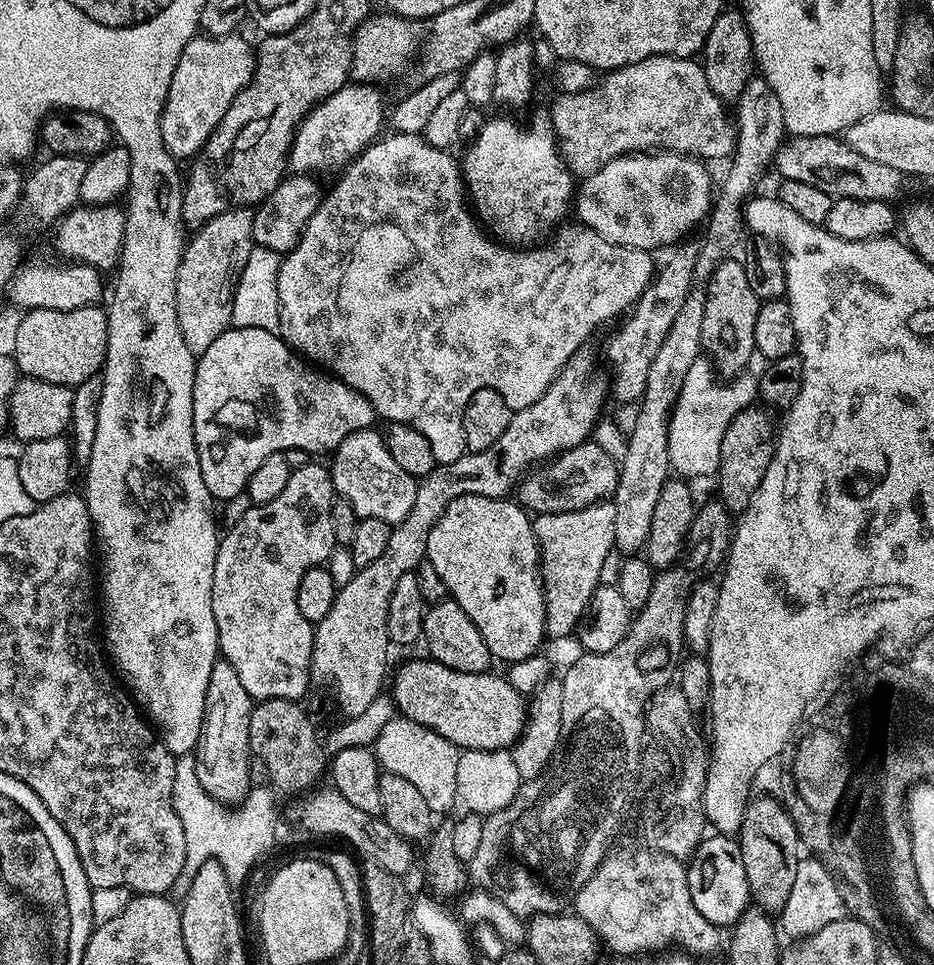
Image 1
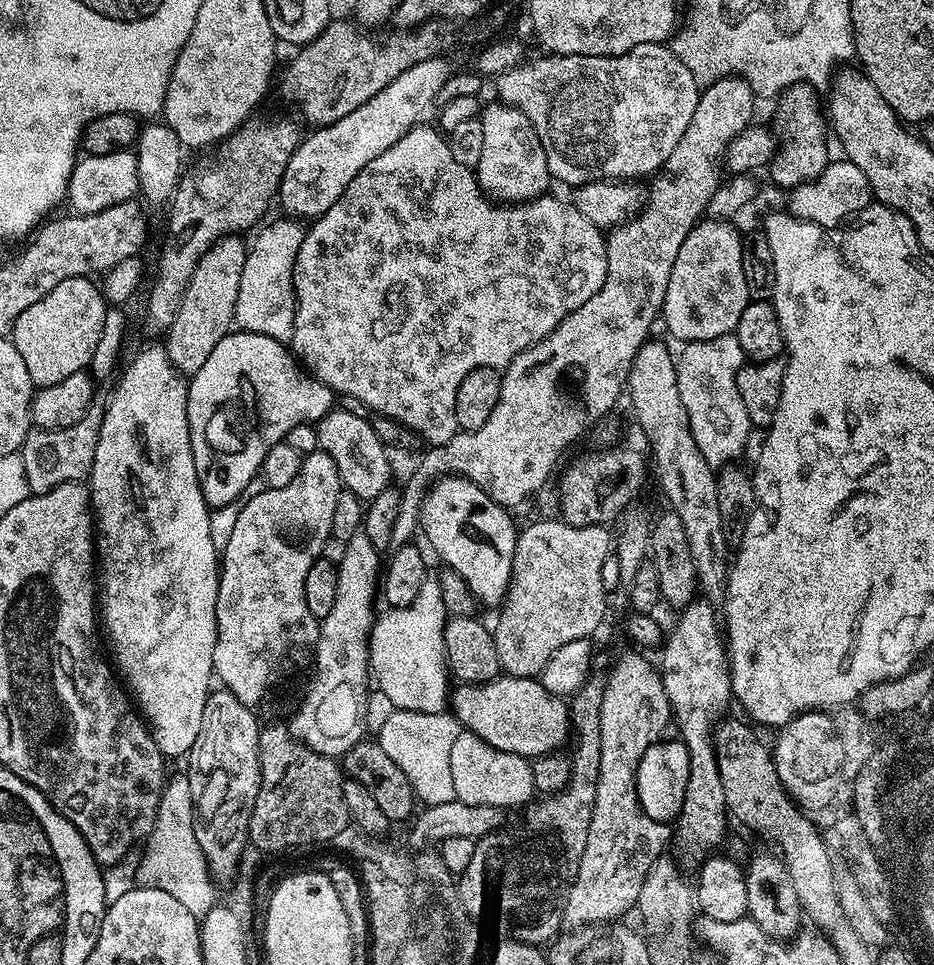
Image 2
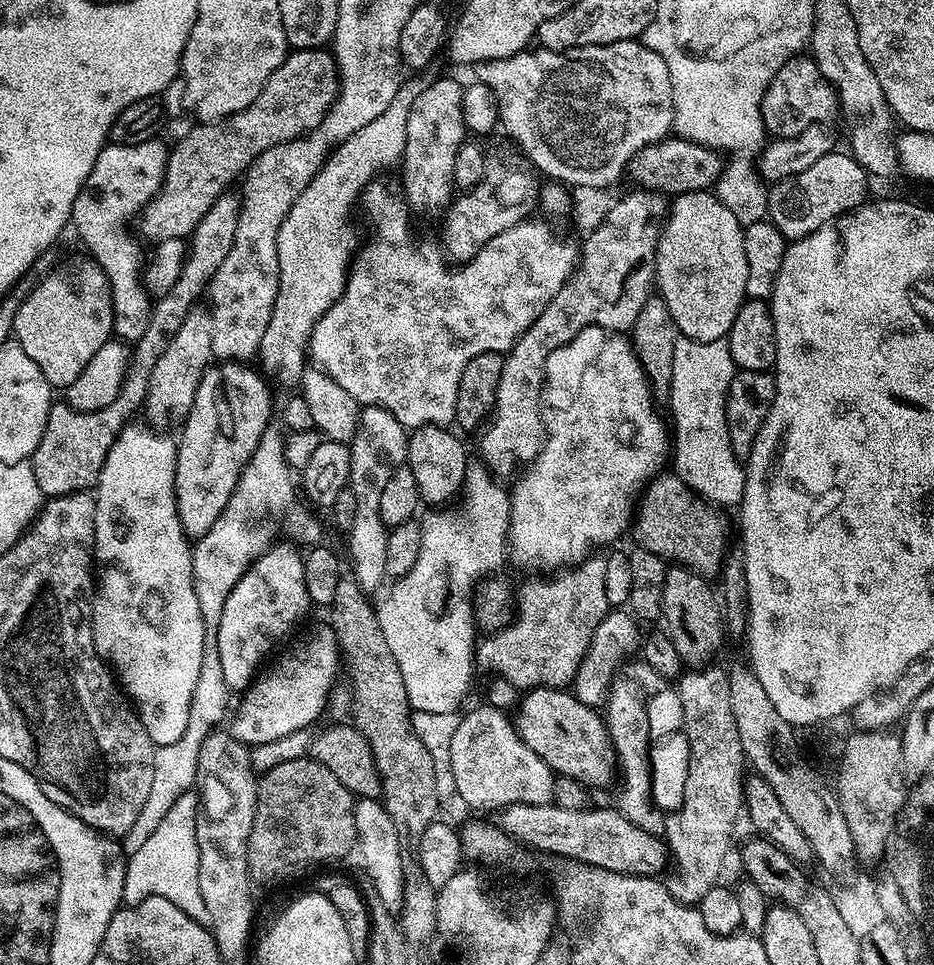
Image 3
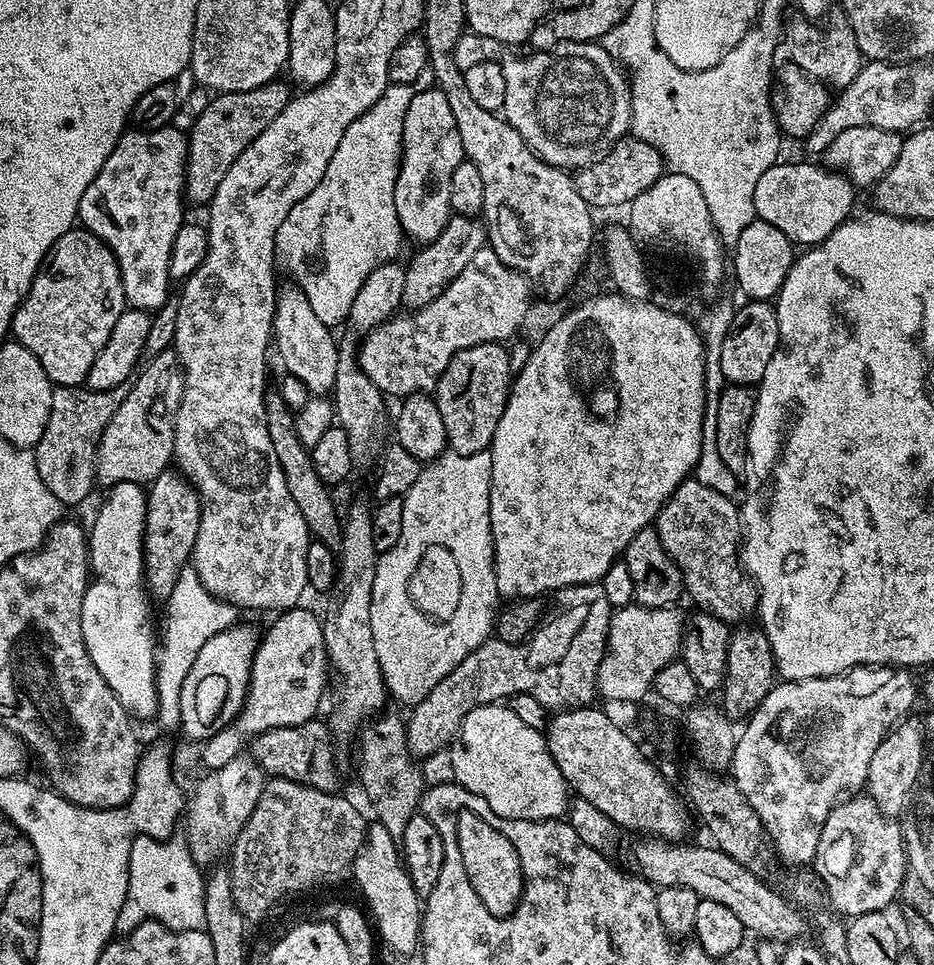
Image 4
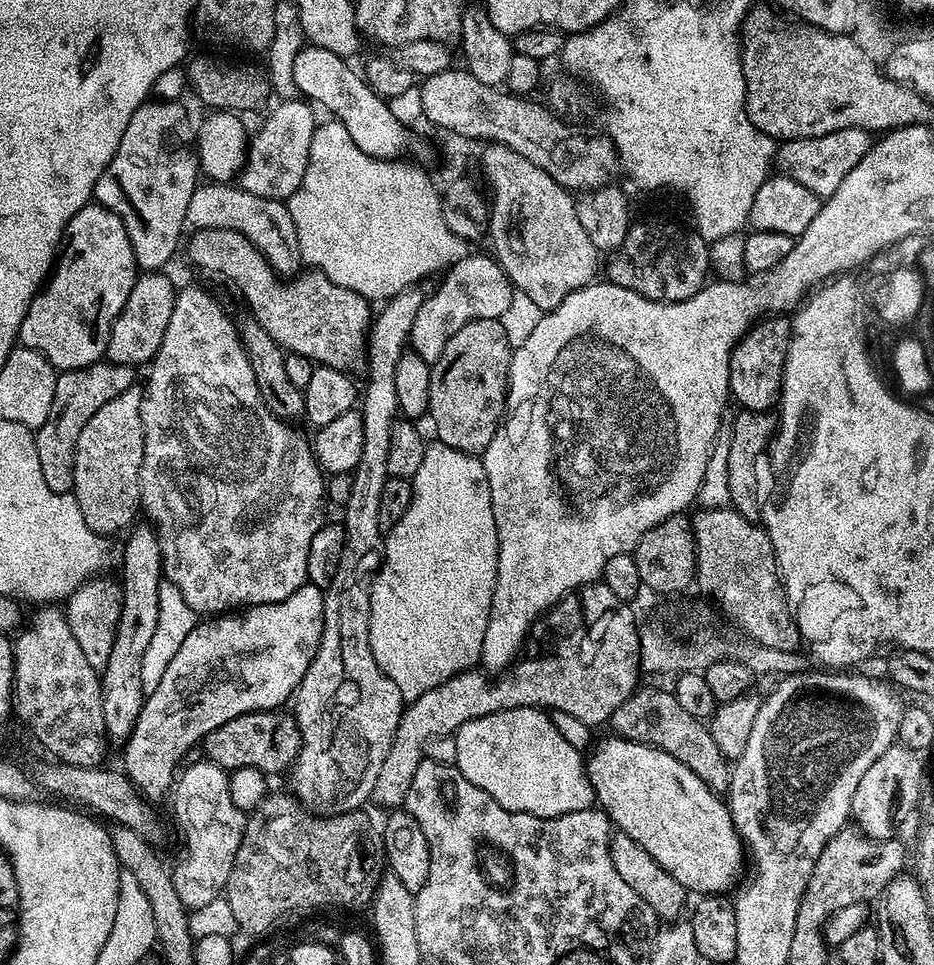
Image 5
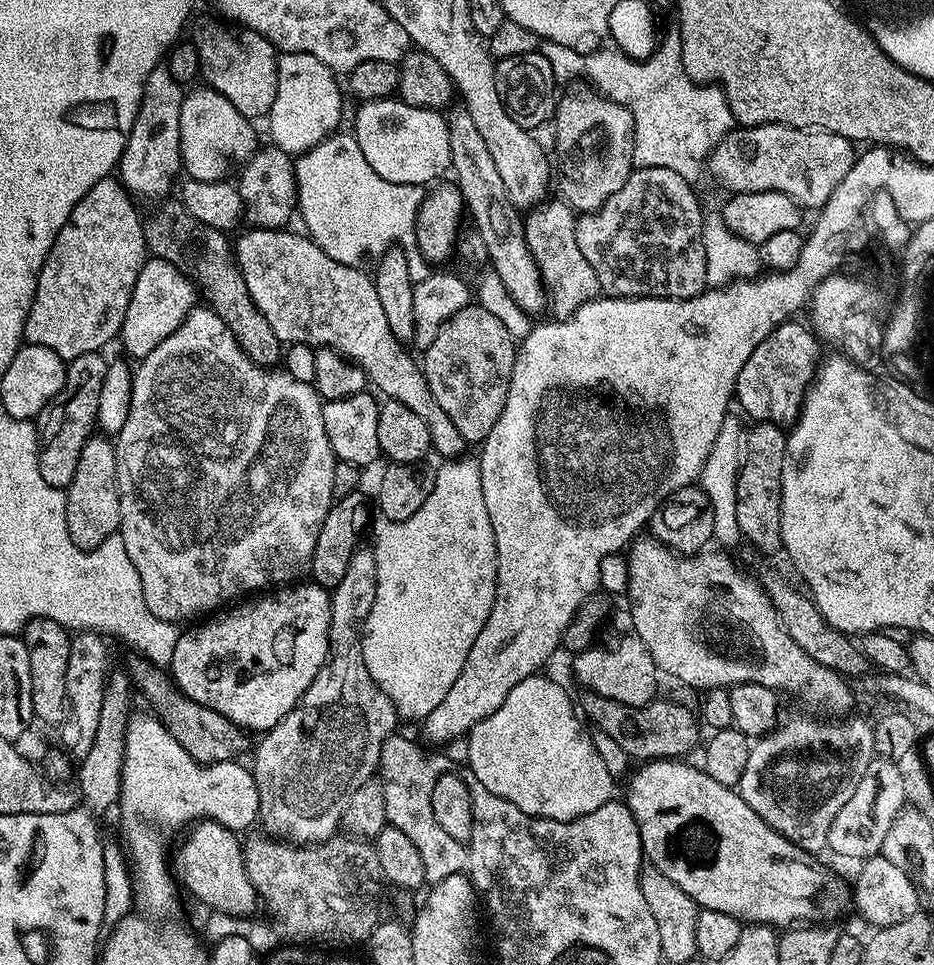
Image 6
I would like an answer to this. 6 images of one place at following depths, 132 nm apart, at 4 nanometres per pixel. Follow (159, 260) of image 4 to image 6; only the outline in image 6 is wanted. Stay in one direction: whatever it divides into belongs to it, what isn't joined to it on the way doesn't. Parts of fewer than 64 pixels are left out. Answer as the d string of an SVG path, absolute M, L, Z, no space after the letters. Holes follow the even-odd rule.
M167 66L150 70L138 114L134 118L132 132L120 156L118 179L133 197L156 200L167 197L167 192L177 183L176 175L181 175L180 123L182 122L182 102L186 95L185 85L180 84L170 74ZM120 172L120 173L119 173ZM176 180L176 181L175 181ZM141 196L141 197L140 197Z

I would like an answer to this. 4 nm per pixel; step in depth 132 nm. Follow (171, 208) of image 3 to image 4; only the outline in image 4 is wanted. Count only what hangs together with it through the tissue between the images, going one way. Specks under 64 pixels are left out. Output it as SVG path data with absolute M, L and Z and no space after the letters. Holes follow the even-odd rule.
M281 82L263 84L254 90L241 92L221 92L211 97L212 101L200 112L200 117L192 124L192 132L188 137L188 161L184 167L184 194L189 201L192 200L200 206L207 206L214 198L214 190L222 183L226 170L234 166L234 158L282 114L288 105L290 91Z

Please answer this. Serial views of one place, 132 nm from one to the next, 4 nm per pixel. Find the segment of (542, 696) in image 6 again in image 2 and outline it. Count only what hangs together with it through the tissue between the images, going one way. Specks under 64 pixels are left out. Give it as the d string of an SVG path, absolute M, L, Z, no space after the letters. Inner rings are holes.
M462 730L458 734L450 750L450 775L454 778L456 799L470 806L485 804L501 810L516 807L519 809L527 805L536 792L529 757L506 754L506 750L490 746L482 738L467 730Z

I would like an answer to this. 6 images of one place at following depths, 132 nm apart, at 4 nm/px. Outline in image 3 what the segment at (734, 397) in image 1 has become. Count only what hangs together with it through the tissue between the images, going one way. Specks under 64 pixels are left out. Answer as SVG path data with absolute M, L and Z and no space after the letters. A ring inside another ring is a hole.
M681 336L674 346L672 384L666 397L667 403L672 403L670 424L674 429L670 464L687 488L720 510L735 509L746 490L745 465L730 446L730 426L726 422L728 387L737 371L727 339L694 342Z

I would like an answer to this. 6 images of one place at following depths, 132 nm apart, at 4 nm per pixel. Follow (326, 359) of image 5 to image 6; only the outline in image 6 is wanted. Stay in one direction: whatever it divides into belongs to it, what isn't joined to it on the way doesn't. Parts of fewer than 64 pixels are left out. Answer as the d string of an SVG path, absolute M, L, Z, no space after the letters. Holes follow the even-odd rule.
M275 228L247 229L240 237L234 240L234 257L237 269L253 299L254 306L262 312L269 322L274 334L280 343L289 346L296 343L308 344L312 349L333 348L341 356L358 365L368 375L368 383L381 397L402 402L402 406L414 410L426 427L430 429L432 452L440 458L460 458L465 455L466 441L462 434L458 434L458 426L450 422L450 414L438 406L434 394L430 394L428 383L424 377L424 369L414 357L408 353L409 349L394 338L390 325L386 322L386 313L382 310L382 301L378 298L375 279L363 271L363 267L354 264L334 262L320 247L307 235L299 231L277 230Z

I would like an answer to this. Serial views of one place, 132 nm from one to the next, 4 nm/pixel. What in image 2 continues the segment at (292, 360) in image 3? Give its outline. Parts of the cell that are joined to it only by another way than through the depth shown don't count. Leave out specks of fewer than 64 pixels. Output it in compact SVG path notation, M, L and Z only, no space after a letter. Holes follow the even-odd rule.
M283 218L273 224L265 223L247 245L248 257L238 286L235 327L242 332L266 334L281 342L292 339L296 293L292 290L292 271L298 250L304 241L305 225L296 218ZM268 224L268 225L267 225ZM265 227L265 228L264 228ZM264 228L264 229L263 229ZM261 231L261 232L260 232ZM260 232L260 233L259 233Z

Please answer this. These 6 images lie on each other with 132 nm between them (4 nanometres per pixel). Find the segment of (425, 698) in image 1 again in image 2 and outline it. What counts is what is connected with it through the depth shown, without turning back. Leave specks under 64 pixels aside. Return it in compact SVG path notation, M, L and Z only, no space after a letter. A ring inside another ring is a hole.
M501 674L494 680L487 680L485 684L457 683L450 692L450 711L460 723L461 729L472 732L498 750L506 750L506 754L518 754L529 758L560 752L563 744L569 743L572 732L569 705L561 697L551 693L539 679L531 676Z

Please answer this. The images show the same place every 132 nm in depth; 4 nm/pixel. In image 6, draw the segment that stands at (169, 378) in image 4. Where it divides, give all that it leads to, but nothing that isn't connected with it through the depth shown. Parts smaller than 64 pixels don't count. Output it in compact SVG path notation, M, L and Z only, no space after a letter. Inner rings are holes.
M93 434L86 442L86 446L82 446L82 458L78 458L78 470L74 470L74 478L70 482L70 486L66 490L64 498L66 502L66 526L70 530L70 538L76 546L85 550L94 550L98 546L102 546L102 542L106 542L106 538L117 535L120 530L120 503L118 502L118 478L116 477L116 445L107 435Z

